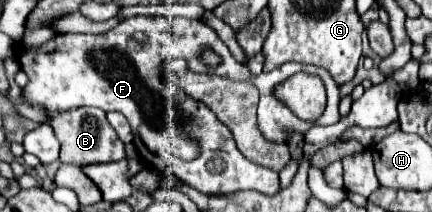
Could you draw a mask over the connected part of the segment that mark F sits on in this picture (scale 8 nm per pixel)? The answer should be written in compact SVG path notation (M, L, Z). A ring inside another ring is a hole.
M126 17L120 19L118 27L110 29L102 35L54 35L54 39L46 41L42 47L34 47L34 51L22 47L18 55L20 69L28 75L30 83L24 87L24 99L32 105L44 105L50 113L68 111L76 107L98 107L102 111L118 111L122 113L134 133L134 147L144 163L148 163L148 153L158 157L174 175L178 175L184 183L196 187L198 191L218 195L232 193L242 189L254 189L264 195L276 195L280 189L272 189L272 173L266 173L264 167L250 163L236 147L232 133L224 127L222 121L216 119L206 105L194 101L178 87L168 87L162 75L162 63L170 59L170 55L178 55L186 59L188 67L196 73L216 73L228 77L232 81L250 81L260 89L260 105L258 105L258 125L264 127L264 135L268 139L286 139L284 131L308 131L302 119L298 119L284 103L274 95L274 87L280 85L280 79L290 79L294 73L308 73L322 79L328 95L326 111L320 115L316 125L334 125L340 121L338 103L340 91L328 71L320 67L310 67L302 63L284 63L272 73L262 73L262 77L252 77L248 67L238 63L228 51L226 43L216 35L212 27L208 27L200 19L182 19L182 17ZM212 49L220 57L220 65L208 69L200 59L200 51ZM176 135L196 137L202 145L202 155L194 161L182 161L168 151L168 141Z

